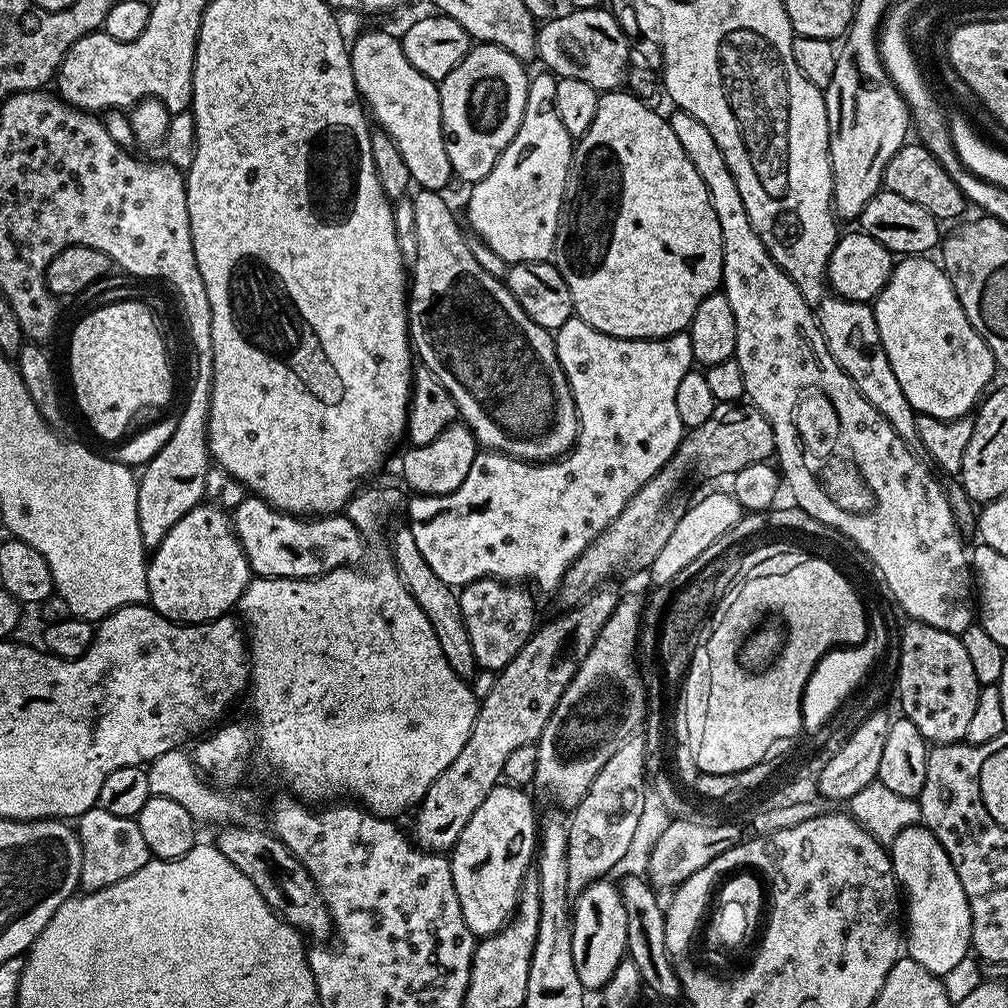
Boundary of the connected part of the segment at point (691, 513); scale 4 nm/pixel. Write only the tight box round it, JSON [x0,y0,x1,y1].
[650,490,741,588]

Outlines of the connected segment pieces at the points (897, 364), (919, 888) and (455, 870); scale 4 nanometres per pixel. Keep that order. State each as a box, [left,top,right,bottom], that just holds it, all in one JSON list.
[[874,254,998,420],[890,823,972,977],[450,782,538,938]]

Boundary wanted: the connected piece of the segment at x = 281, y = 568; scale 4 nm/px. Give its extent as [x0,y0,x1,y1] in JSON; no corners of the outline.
[230,494,365,580]

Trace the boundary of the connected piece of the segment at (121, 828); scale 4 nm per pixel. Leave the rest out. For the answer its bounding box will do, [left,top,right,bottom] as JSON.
[75,806,153,892]

